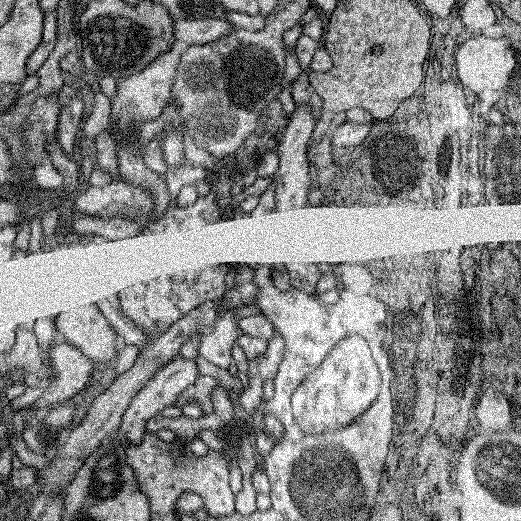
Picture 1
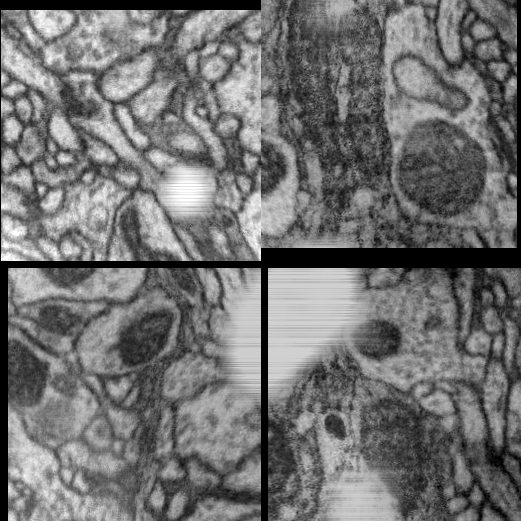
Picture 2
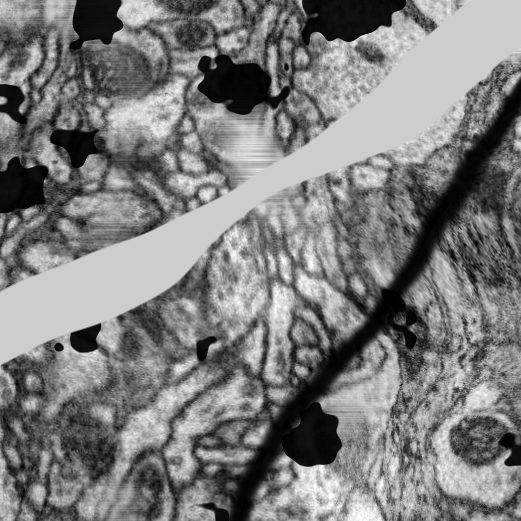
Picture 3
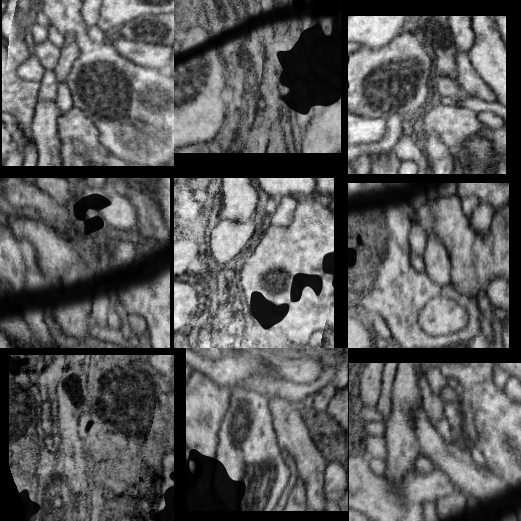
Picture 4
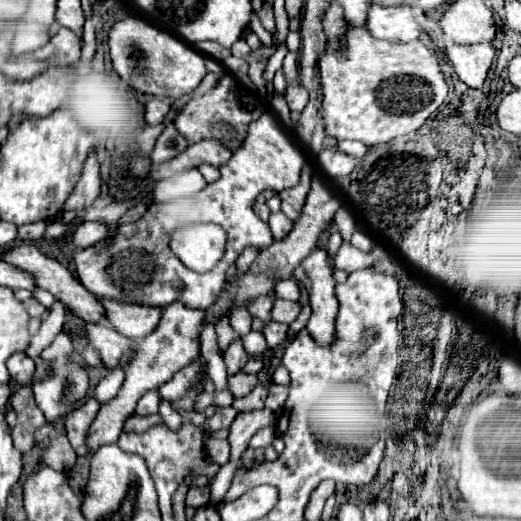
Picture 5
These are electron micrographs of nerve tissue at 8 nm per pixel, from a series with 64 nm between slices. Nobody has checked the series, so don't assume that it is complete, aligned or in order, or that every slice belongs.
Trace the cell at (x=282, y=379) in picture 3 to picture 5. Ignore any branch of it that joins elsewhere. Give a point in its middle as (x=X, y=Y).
(x=234, y=356)

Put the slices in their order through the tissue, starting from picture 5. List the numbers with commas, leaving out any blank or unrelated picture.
5, 2, 4, 1, 3

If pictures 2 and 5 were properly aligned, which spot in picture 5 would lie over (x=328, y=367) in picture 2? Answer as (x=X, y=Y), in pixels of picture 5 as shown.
(x=460, y=120)

